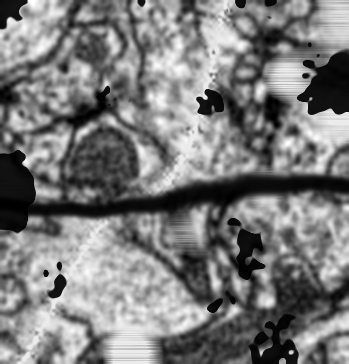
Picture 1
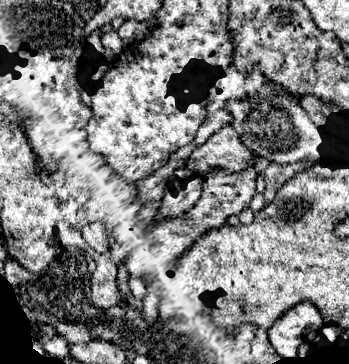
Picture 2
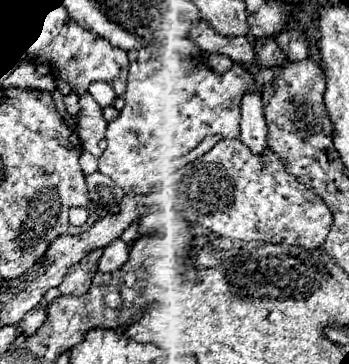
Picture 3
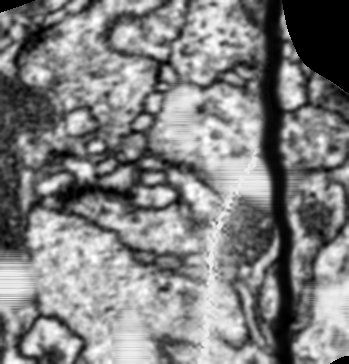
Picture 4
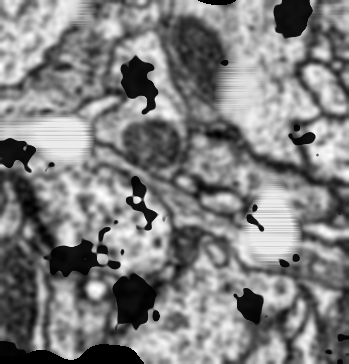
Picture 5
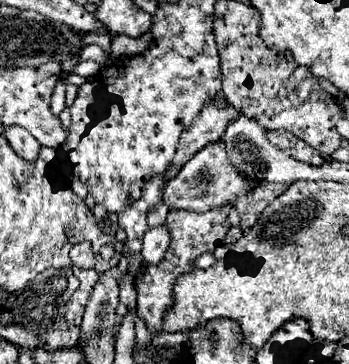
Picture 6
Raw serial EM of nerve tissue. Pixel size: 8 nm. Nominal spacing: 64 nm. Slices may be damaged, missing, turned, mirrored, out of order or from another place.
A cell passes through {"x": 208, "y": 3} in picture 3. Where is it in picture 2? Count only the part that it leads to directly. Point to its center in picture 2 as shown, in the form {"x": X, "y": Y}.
{"x": 131, "y": 0}

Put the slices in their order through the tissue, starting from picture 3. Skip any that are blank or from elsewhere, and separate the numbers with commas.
3, 5, 6, 2, 4, 1

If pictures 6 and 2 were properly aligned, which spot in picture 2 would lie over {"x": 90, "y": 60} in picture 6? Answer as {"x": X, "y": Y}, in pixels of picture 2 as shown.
{"x": 104, "y": 46}

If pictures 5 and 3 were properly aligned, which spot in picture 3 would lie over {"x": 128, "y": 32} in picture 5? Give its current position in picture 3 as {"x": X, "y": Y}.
{"x": 332, "y": 223}

